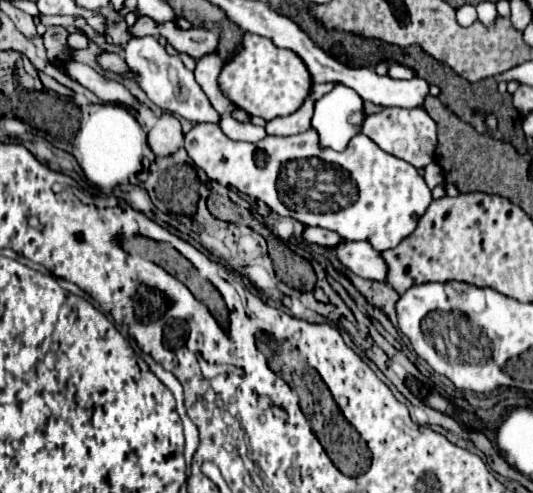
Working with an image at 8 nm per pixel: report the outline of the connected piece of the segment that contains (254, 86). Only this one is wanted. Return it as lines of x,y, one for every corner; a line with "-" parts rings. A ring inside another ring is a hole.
244,32
238,50
222,66
218,86
234,106
246,110
250,116
272,120
278,116
290,116
304,104
312,90
312,78
296,52
278,48
270,38

